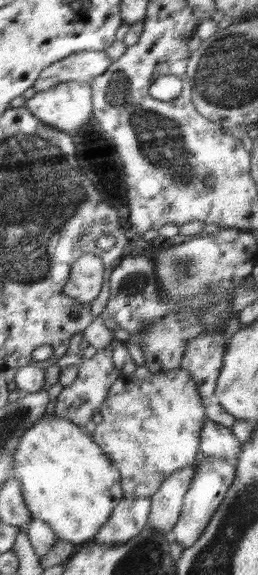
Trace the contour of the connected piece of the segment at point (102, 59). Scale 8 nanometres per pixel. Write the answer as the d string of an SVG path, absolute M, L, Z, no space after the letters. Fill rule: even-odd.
M84 50L70 54L47 66L34 81L32 88L37 92L50 90L58 84L76 81L91 85L112 64L105 51Z

